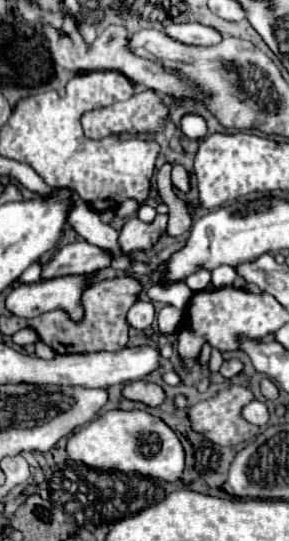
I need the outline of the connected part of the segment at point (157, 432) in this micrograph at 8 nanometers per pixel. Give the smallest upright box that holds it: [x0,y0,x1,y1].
[67,411,185,481]

